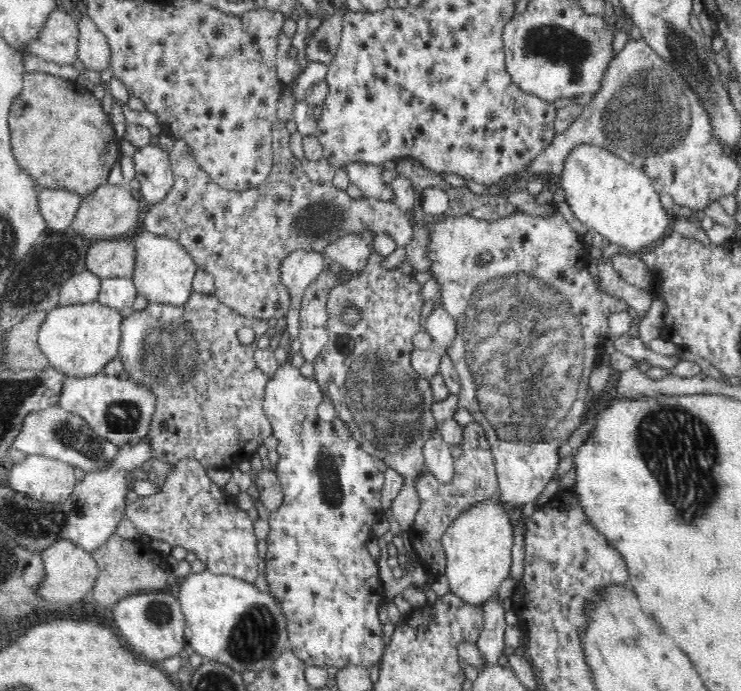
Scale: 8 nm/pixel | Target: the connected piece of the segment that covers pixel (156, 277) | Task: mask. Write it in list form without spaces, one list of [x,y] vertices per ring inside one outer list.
[[[146,230],[136,235],[134,248],[136,262],[131,279],[137,294],[145,296],[149,303],[166,303],[175,307],[186,304],[192,294],[193,278],[198,269],[188,251],[175,240]]]

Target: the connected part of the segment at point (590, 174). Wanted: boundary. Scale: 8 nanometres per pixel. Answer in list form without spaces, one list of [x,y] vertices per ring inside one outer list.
[[[584,143],[570,150],[559,176],[559,184],[558,201],[568,207],[572,214],[588,228],[594,228],[610,243],[621,246],[624,253],[634,254],[644,248],[650,248],[652,244],[660,242],[670,232],[671,213],[663,208],[660,194],[652,186],[650,177],[642,169],[626,162],[609,150],[592,145],[592,143]]]

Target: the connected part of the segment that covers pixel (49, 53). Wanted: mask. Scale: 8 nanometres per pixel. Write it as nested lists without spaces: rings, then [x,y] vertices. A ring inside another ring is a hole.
[[[56,8],[46,19],[35,41],[28,43],[23,54],[52,61],[61,67],[72,66],[78,59],[79,30],[72,14]]]

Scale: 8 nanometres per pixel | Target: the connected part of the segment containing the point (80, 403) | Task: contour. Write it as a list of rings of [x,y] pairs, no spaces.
[[[103,372],[86,377],[67,377],[61,388],[58,405],[83,418],[98,436],[120,447],[131,440],[147,436],[158,399],[153,388],[147,383],[136,384],[130,378],[120,379],[119,376],[108,376]]]

